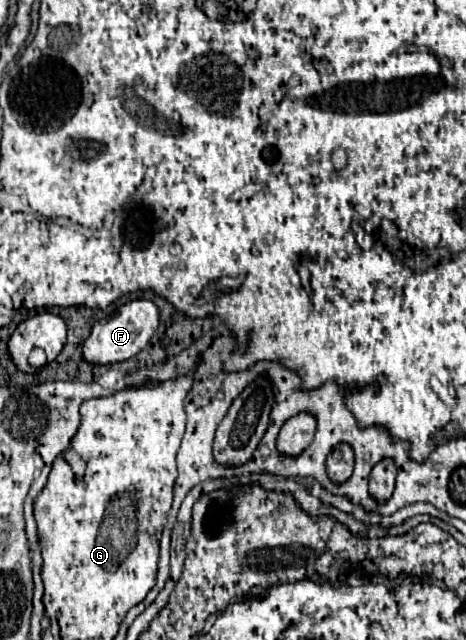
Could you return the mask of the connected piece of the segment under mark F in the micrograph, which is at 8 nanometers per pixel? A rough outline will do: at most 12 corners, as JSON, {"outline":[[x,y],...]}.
{"outline":[[130,300],[96,322],[90,364],[136,356],[160,322],[152,300]]}

